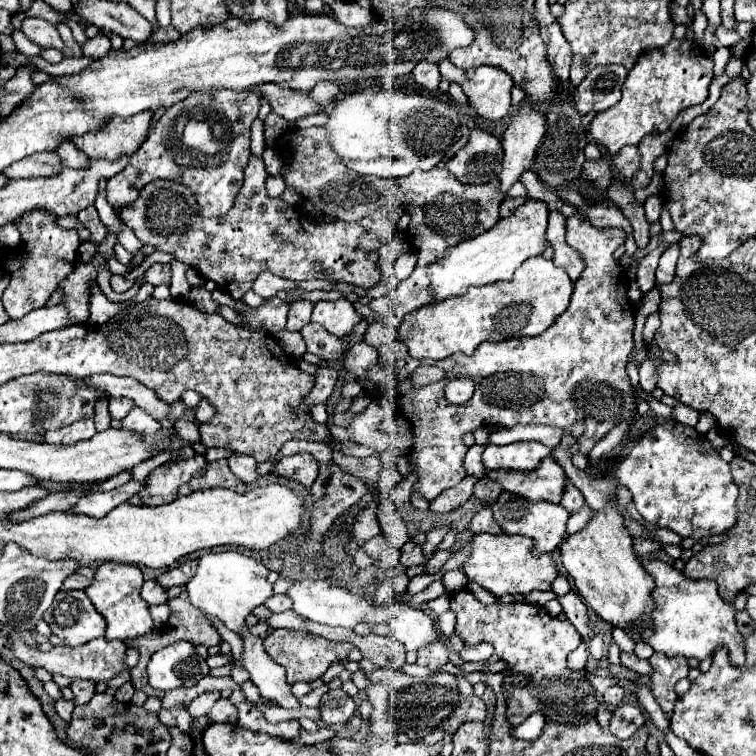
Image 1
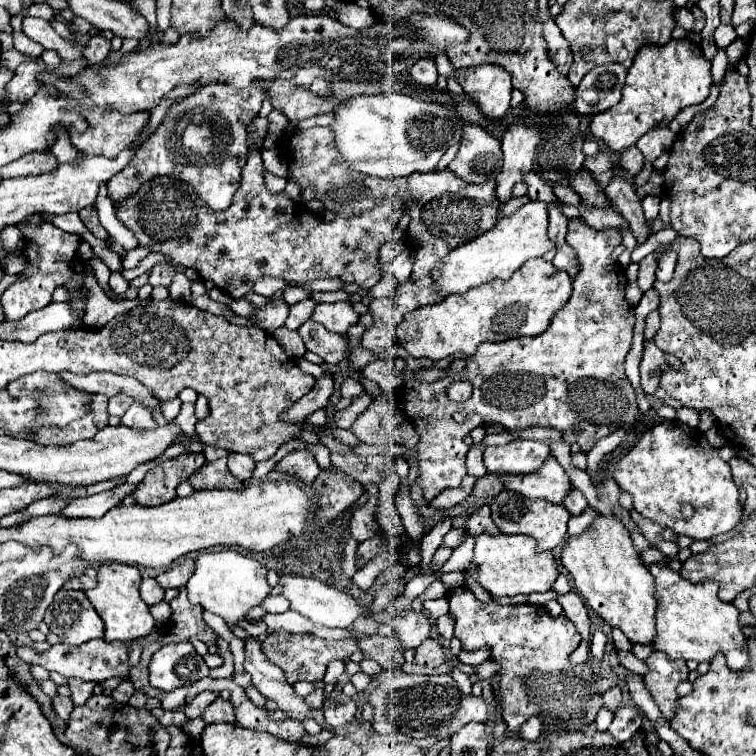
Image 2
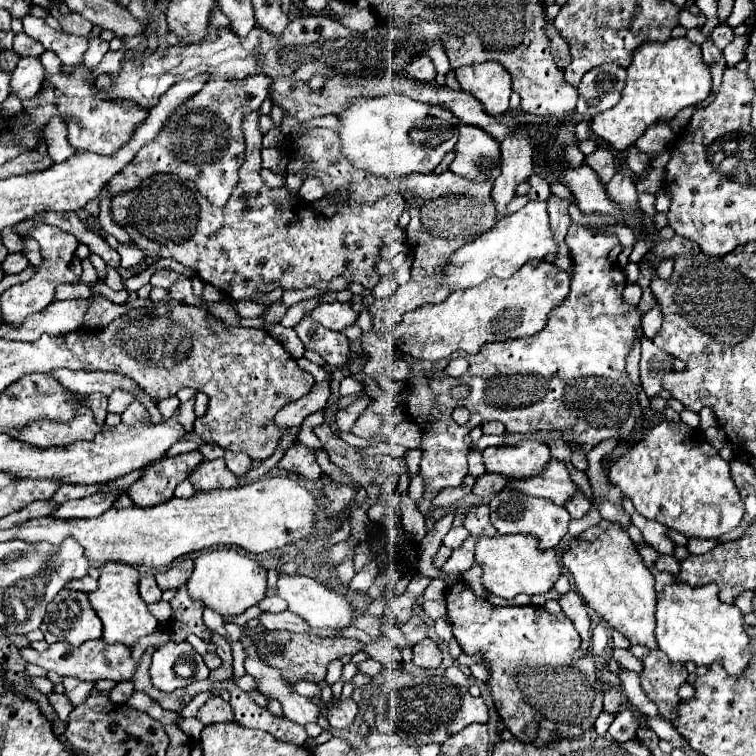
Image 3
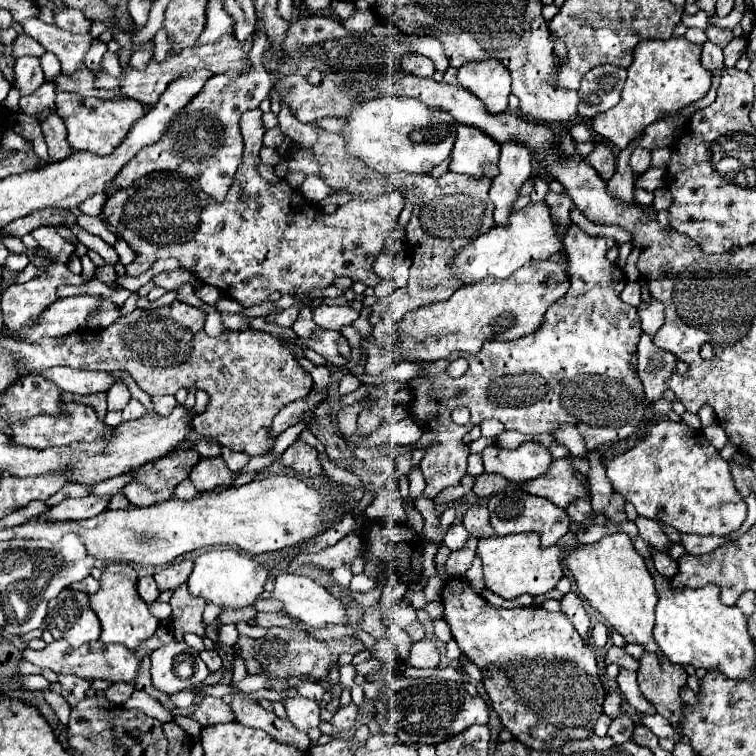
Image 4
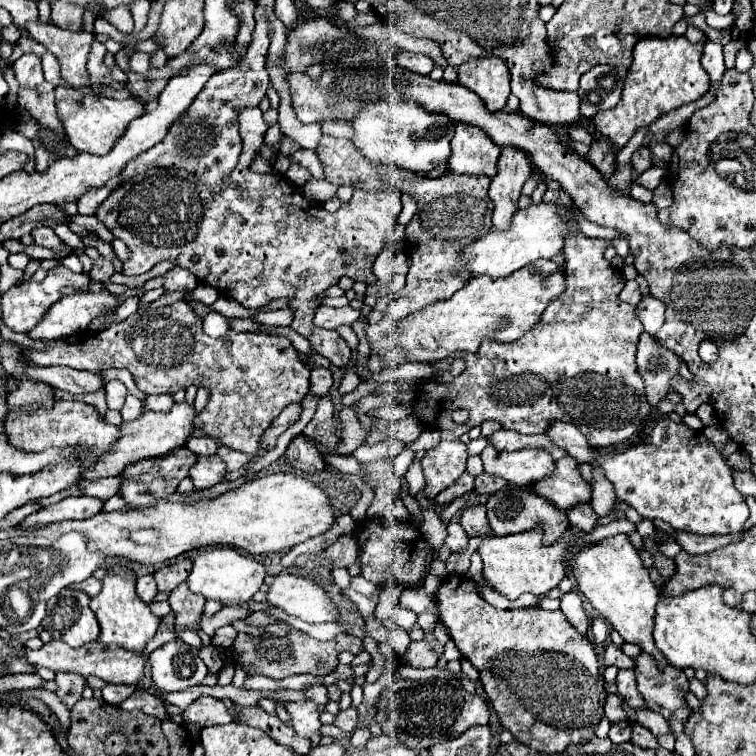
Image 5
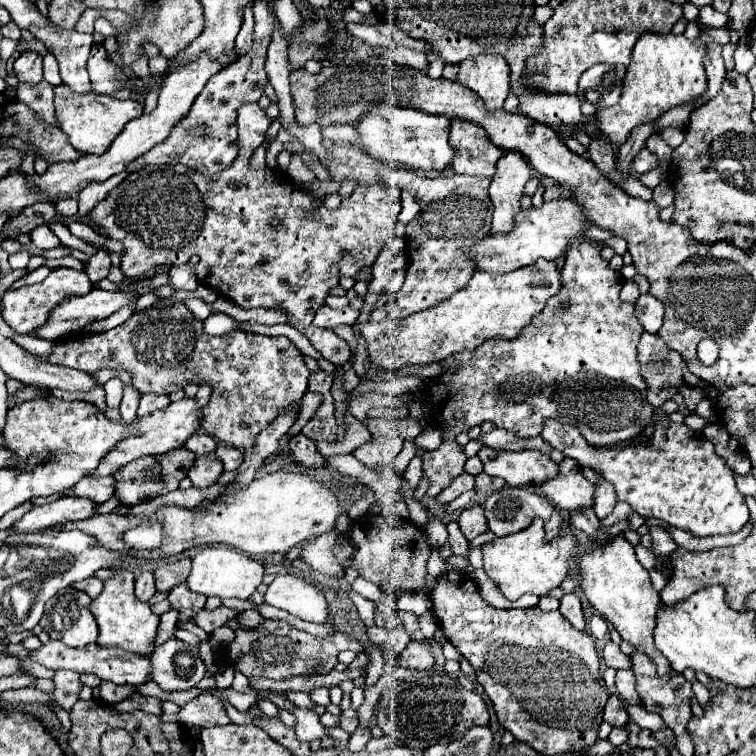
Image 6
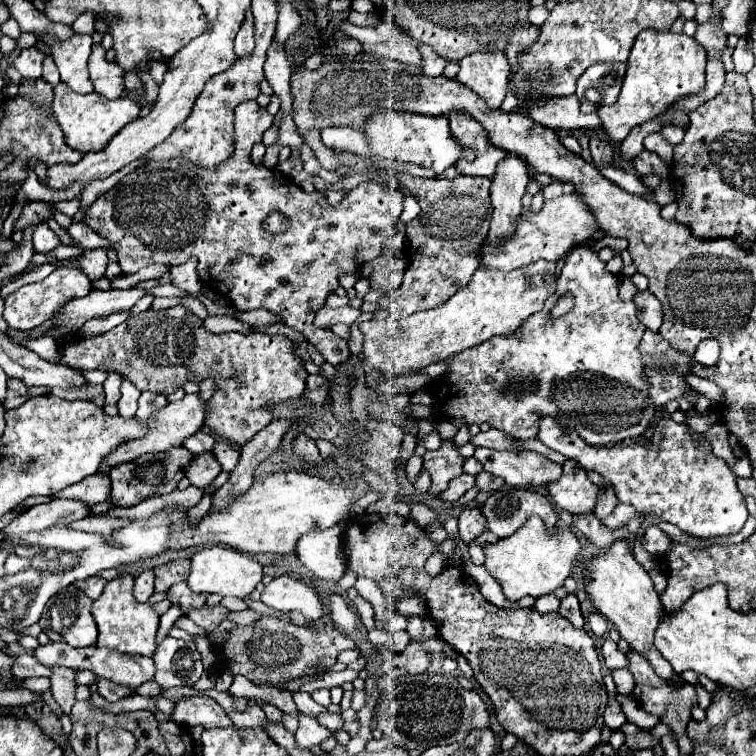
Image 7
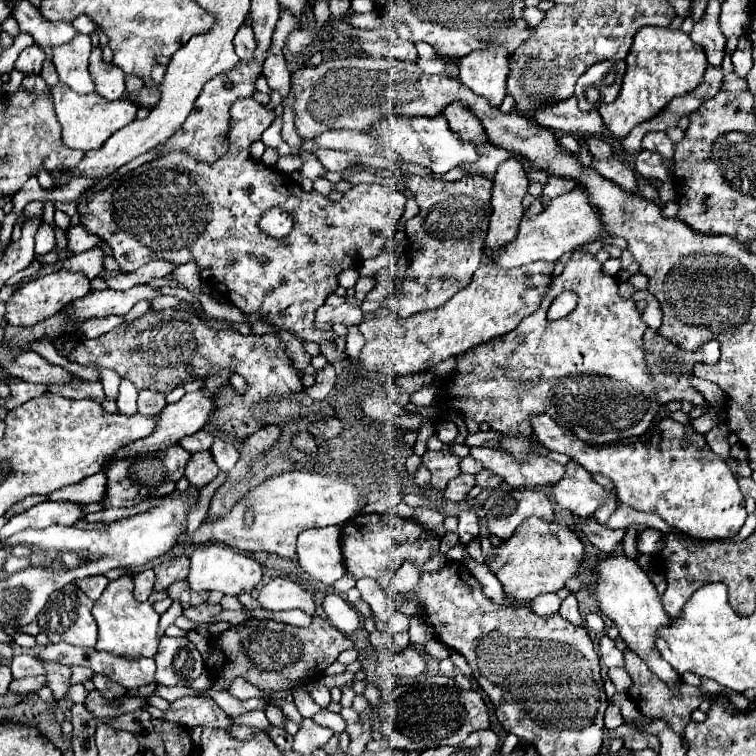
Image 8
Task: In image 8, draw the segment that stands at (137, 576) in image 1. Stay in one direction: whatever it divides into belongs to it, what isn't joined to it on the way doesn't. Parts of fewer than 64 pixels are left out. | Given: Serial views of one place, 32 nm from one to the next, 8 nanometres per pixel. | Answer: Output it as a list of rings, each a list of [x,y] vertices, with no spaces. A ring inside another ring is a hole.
[[[120,576],[112,580],[102,596],[94,602],[92,616],[98,624],[98,644],[96,648],[118,654],[118,656],[154,656],[158,650],[158,620],[160,614],[150,602],[136,602],[132,596],[132,576]]]

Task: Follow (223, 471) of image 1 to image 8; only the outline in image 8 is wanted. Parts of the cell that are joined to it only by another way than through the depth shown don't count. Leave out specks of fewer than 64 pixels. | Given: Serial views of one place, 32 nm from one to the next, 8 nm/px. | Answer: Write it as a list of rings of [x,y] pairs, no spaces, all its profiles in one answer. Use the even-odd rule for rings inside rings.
[[[198,452],[198,454],[192,454],[184,476],[190,480],[192,486],[202,488],[208,482],[212,482],[218,476],[218,472],[220,470],[218,470],[212,454],[210,452]]]

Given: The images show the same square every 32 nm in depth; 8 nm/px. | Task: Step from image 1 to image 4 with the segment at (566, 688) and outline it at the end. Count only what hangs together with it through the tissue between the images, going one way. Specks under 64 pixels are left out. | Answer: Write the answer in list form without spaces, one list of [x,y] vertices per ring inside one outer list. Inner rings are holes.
[[[462,578],[448,580],[442,590],[442,604],[444,620],[450,624],[454,640],[460,650],[484,670],[484,686],[492,698],[492,706],[498,712],[502,726],[508,728],[516,740],[536,750],[544,750],[560,748],[568,740],[582,740],[590,736],[594,722],[602,714],[606,690],[598,678],[594,652],[590,652],[590,646],[584,646],[584,640],[562,612],[546,612],[542,606],[512,610],[494,608]]]

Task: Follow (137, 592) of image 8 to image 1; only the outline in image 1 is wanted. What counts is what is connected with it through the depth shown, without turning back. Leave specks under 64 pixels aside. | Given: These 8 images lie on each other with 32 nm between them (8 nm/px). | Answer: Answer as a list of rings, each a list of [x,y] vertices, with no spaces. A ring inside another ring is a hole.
[[[146,580],[142,586],[142,598],[148,604],[166,604],[168,602],[168,590],[162,588],[156,580]]]

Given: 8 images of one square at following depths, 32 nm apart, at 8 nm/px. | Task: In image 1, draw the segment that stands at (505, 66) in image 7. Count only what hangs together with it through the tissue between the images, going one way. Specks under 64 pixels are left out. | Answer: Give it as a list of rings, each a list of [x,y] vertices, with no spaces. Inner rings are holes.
[[[448,59],[438,64],[442,78],[462,87],[470,100],[470,108],[476,118],[488,122],[500,122],[510,106],[510,90],[514,86],[512,78],[500,68],[456,68]]]

